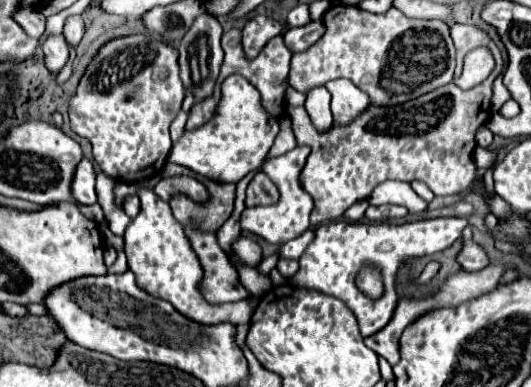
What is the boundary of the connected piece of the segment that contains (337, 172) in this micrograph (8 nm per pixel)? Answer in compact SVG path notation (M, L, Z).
M451 25L451 37L455 41L457 47L457 69L455 69L455 77L461 75L461 67L463 67L463 57L479 45L485 45L493 51L495 59L497 59L497 67L491 73L491 77L487 81L483 81L481 85L463 91L459 89L455 83L443 85L431 93L425 93L409 103L397 105L397 107L367 107L367 111L363 111L351 125L341 127L341 125L333 125L327 131L317 131L311 123L305 107L291 107L287 105L287 113L291 115L292 129L294 131L297 144L299 146L307 145L311 148L311 153L307 157L307 163L299 175L301 187L313 197L313 211L311 211L311 225L319 225L325 221L333 221L339 219L345 209L349 209L353 203L369 199L369 195L373 193L373 189L389 179L399 179L399 181L413 181L419 179L423 183L427 183L427 187L435 193L435 195L455 195L461 193L469 187L479 187L481 193L483 191L483 183L477 181L477 169L475 163L471 159L471 153L475 149L475 133L481 125L487 123L487 119L491 117L489 109L491 107L491 95L493 95L493 81L503 73L503 57L499 47L493 43L493 39L479 27L475 25Z

